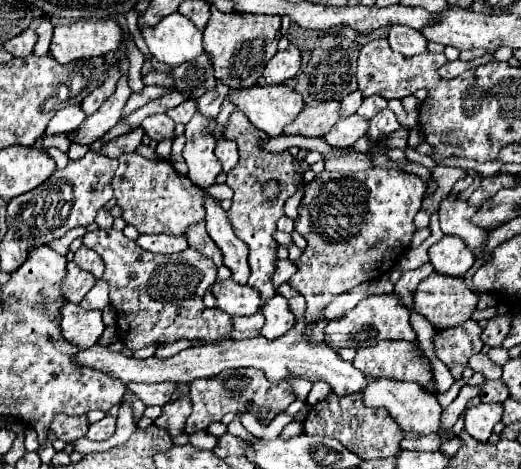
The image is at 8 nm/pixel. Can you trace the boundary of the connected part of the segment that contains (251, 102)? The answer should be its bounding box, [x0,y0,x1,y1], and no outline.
[226,84,304,136]

